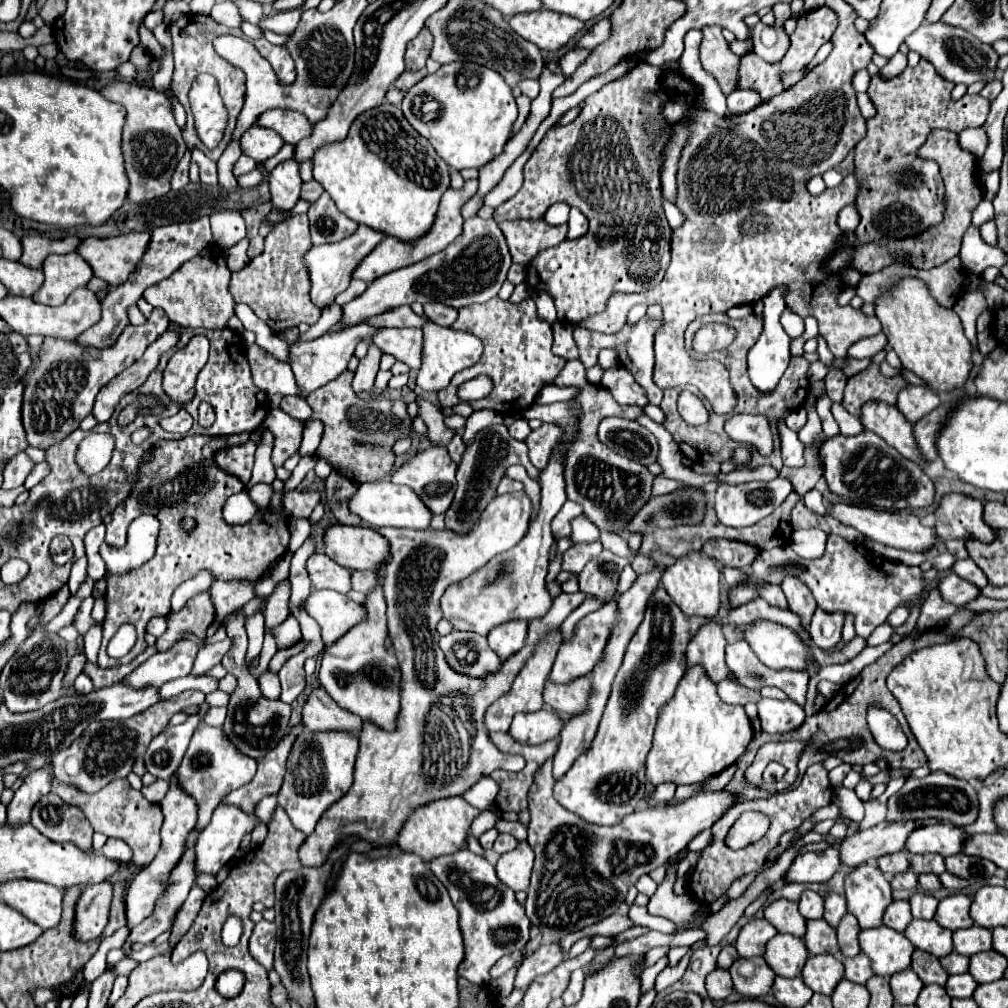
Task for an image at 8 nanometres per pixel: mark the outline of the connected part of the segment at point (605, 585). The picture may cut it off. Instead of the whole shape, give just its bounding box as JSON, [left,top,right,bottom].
[578,550,628,602]

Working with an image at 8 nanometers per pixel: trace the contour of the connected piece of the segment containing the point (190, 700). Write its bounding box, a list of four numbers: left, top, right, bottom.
[52,690,204,792]

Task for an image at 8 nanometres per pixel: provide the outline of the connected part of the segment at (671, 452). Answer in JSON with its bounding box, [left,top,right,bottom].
[636,414,708,487]

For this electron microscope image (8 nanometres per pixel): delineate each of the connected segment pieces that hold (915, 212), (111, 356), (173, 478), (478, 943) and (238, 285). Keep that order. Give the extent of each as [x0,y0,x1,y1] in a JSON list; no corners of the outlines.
[[854,60,990,246],[22,310,170,450],[98,432,320,668],[430,848,530,986],[230,214,322,332]]

